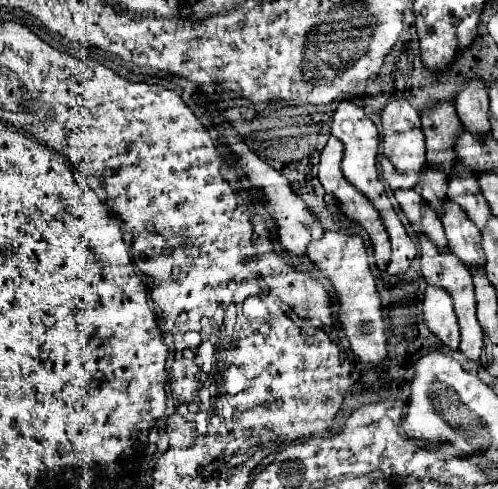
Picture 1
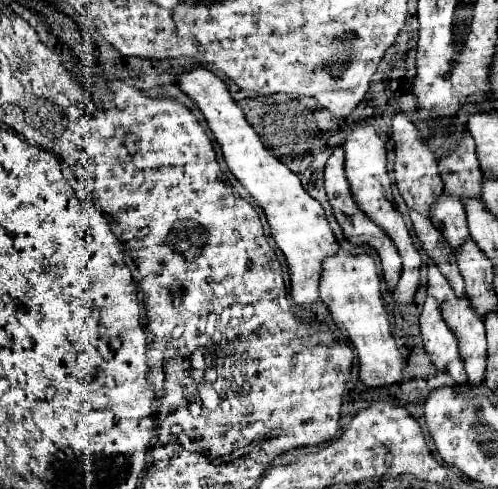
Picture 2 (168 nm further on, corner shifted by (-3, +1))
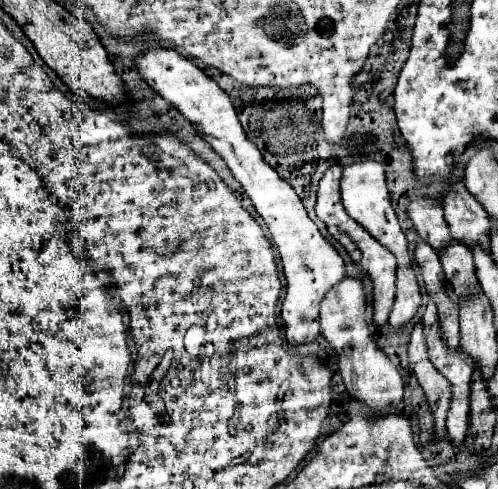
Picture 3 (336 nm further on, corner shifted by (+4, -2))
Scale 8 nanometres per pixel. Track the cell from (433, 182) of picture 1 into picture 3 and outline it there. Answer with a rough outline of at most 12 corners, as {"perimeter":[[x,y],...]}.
{"perimeter":[[450,240],[440,252],[446,280],[464,292],[476,284],[472,252]]}

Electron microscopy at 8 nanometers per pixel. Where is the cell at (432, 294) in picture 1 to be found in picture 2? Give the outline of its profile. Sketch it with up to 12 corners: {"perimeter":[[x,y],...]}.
{"perimeter":[[427,297],[421,319],[431,363],[457,385],[467,381],[457,339]]}

